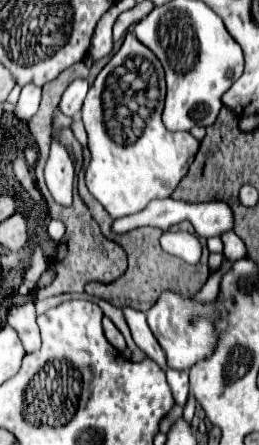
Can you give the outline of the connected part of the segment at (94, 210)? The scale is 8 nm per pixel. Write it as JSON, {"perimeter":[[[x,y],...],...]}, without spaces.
{"perimeter":[[[78,185],[78,193],[82,197],[82,201],[88,205],[92,217],[96,219],[96,223],[100,225],[104,237],[108,237],[110,241],[118,243],[126,255],[128,255],[128,269],[122,277],[118,277],[112,283],[88,283],[86,291],[90,295],[98,295],[100,299],[110,301],[112,305],[124,309],[124,307],[132,307],[138,311],[148,311],[156,299],[160,297],[160,293],[164,289],[174,289],[178,293],[186,293],[186,295],[196,295],[202,285],[206,283],[206,277],[200,277],[200,263],[198,265],[190,265],[190,283],[188,283],[188,263],[182,261],[180,257],[174,257],[170,253],[166,253],[158,239],[162,235],[162,229],[154,229],[154,227],[136,227],[128,233],[114,233],[112,231],[112,217],[106,213],[106,209],[90,195],[90,191],[86,189],[86,185]]]}

